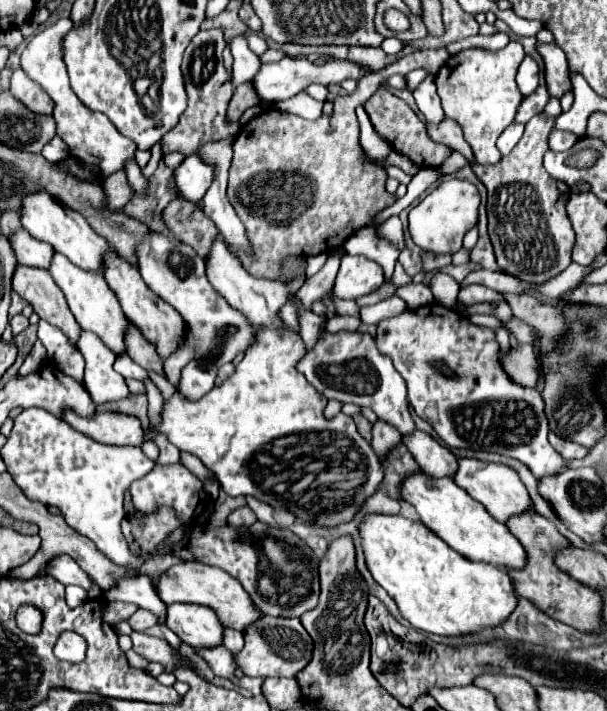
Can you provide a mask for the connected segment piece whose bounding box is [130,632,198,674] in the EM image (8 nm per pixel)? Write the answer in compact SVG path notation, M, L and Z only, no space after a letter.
M132 632L130 636L132 636L132 642L134 642L132 648L140 656L144 656L146 660L162 664L168 674L174 674L176 668L188 668L192 672L198 672L196 666L184 654L176 652L166 640L152 638L152 636L146 636L146 634L140 634L140 632Z

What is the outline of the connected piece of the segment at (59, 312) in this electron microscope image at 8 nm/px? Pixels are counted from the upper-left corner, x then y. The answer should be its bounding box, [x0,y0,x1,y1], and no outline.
[12,266,82,346]

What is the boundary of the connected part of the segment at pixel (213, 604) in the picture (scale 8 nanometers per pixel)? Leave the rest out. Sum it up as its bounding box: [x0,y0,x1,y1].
[158,562,266,634]

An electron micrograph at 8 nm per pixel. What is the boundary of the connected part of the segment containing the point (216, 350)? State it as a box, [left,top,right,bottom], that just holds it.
[138,232,260,400]

